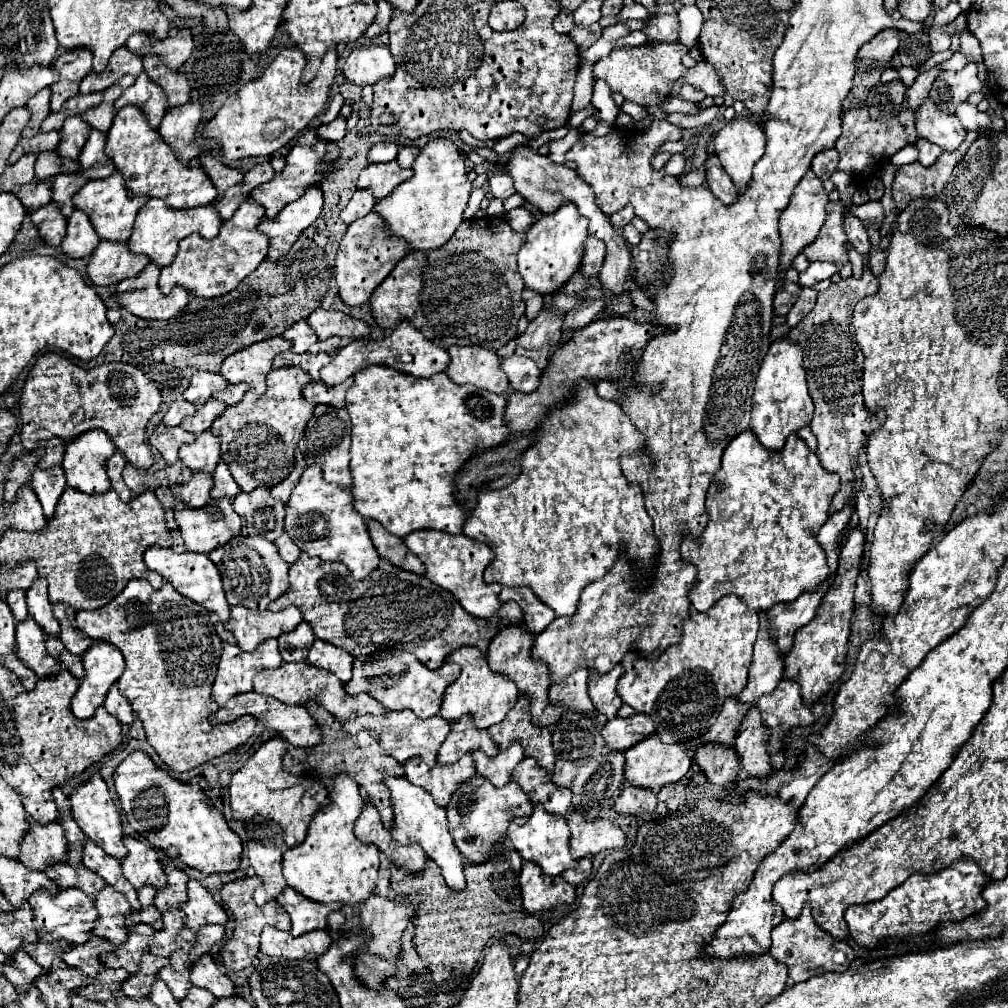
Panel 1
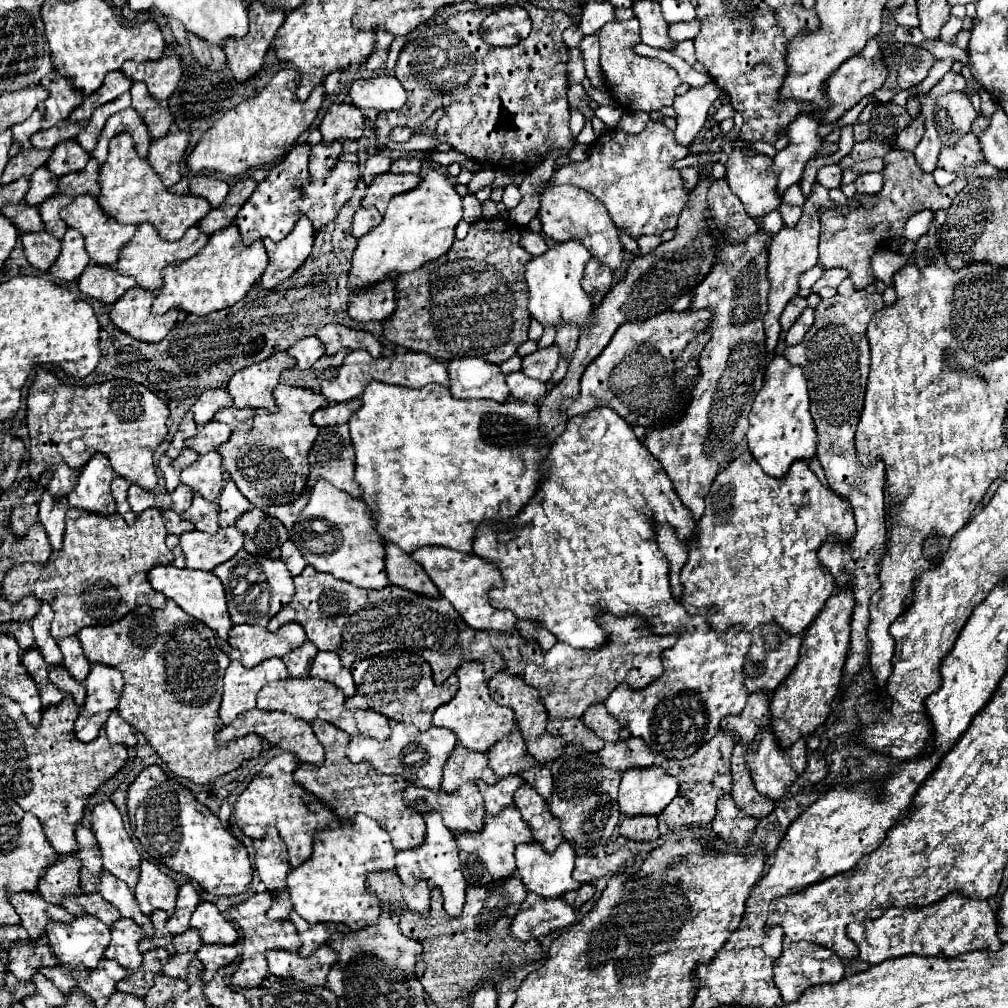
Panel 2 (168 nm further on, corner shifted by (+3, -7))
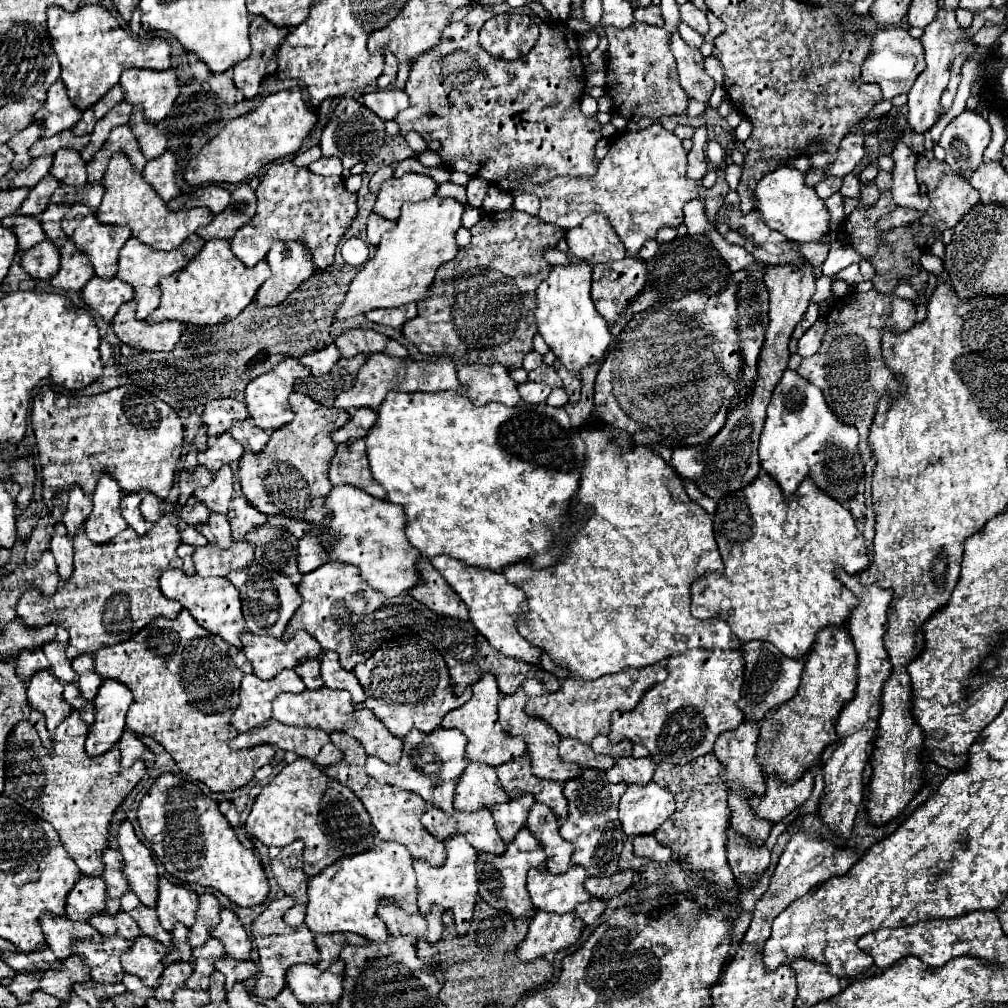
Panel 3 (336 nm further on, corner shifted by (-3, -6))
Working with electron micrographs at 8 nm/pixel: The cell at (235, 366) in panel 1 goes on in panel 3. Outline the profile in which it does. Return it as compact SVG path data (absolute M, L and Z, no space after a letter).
M286 358L274 370L254 378L246 386L246 406L248 406L250 418L254 420L254 424L262 430L278 430L280 426L286 426L288 422L292 422L294 414L290 410L288 396L294 392L294 382L304 380L308 376L310 376L310 370L306 366L302 366L296 358Z

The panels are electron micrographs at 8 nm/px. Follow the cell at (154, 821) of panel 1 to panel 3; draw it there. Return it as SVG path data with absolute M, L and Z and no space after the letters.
M172 772L162 774L142 798L138 822L166 872L178 882L210 886L228 896L232 904L244 908L266 900L270 884L258 858L240 844L234 828L218 810L218 804L202 794L196 784Z

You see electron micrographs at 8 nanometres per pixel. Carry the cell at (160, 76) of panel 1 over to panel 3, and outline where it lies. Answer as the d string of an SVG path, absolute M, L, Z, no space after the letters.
M134 108L130 128L134 130L134 136L138 138L138 144L142 146L142 154L146 160L154 160L166 152L166 136L158 130L156 124L144 122L140 108Z

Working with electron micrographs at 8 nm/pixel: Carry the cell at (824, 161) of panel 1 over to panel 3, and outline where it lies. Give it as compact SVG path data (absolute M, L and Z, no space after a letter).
M846 174L840 194L844 198L860 198L860 180L856 174Z

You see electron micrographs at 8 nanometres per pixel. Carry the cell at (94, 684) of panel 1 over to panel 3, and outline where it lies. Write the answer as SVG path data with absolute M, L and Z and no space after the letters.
M104 680L94 698L96 722L86 738L86 754L100 756L118 744L124 730L124 718L132 704L132 692L116 680Z

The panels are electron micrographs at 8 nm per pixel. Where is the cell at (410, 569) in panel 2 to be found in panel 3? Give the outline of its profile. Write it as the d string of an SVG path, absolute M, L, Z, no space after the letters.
M422 558L418 564L422 572L424 584L416 586L410 590L410 596L422 602L428 610L434 614L442 614L442 618L458 618L458 620L468 620L468 610L466 604L458 598L458 594L452 590L452 586L442 578L438 570L430 564L428 558Z

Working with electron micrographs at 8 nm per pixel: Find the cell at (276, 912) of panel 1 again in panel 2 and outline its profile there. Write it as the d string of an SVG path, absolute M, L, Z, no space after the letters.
M264 891L264 893L254 893L252 897L248 897L246 901L234 905L228 915L232 919L232 925L238 929L240 933L240 941L242 941L242 955L240 955L240 963L236 967L236 971L230 975L230 983L234 987L258 987L262 983L262 979L268 975L268 965L266 965L266 957L264 953L268 949L286 949L286 951L296 951L300 947L300 937L296 927L286 921L286 919L278 919L272 921L266 917L266 909L272 905L272 893Z

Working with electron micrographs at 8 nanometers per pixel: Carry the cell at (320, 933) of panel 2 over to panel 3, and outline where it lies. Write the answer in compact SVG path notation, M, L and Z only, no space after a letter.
M318 934L316 946L320 950L320 970L328 970L340 956L342 946L346 944L346 934Z

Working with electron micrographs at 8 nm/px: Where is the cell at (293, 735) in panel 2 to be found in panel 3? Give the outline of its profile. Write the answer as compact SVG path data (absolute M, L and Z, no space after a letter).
M270 720L266 726L260 726L260 728L254 728L250 732L242 732L238 734L234 740L230 740L230 746L234 750L248 750L248 748L254 748L254 746L260 746L260 744L270 744L270 746L278 746L282 748L284 752L294 752L302 758L308 758L312 760L316 766L320 768L326 768L326 766L332 766L332 764L338 764L342 760L342 750L338 750L332 742L330 742L330 736L322 730L314 730L314 728L300 728L300 726L286 726L286 724L280 724L276 720Z

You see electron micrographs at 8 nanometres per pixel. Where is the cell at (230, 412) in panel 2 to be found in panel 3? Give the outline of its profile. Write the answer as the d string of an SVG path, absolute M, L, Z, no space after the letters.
M250 420L244 422L234 422L230 428L230 434L250 452L262 452L266 448L266 440L270 440L270 434L254 426Z

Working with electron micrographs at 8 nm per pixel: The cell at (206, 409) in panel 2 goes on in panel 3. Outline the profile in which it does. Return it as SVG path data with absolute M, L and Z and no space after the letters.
M222 398L206 404L202 420L208 428L208 436L220 436L228 432L236 420L246 420L248 416L250 414L244 402L238 402L234 398Z

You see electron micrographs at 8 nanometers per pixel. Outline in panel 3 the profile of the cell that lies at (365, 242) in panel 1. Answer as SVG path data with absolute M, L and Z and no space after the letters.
M406 304L402 308L392 308L392 310L372 310L370 314L366 314L370 322L392 326L392 328L402 328L414 316L416 316L416 304Z

